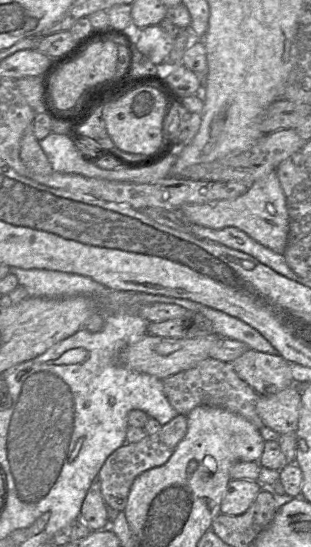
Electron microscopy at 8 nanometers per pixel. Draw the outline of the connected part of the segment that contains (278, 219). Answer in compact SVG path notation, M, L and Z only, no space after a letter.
M276 170L255 181L244 194L236 198L203 204L185 204L179 211L188 221L199 226L213 229L236 227L276 253L283 254L285 251L289 233L289 216L286 197Z

